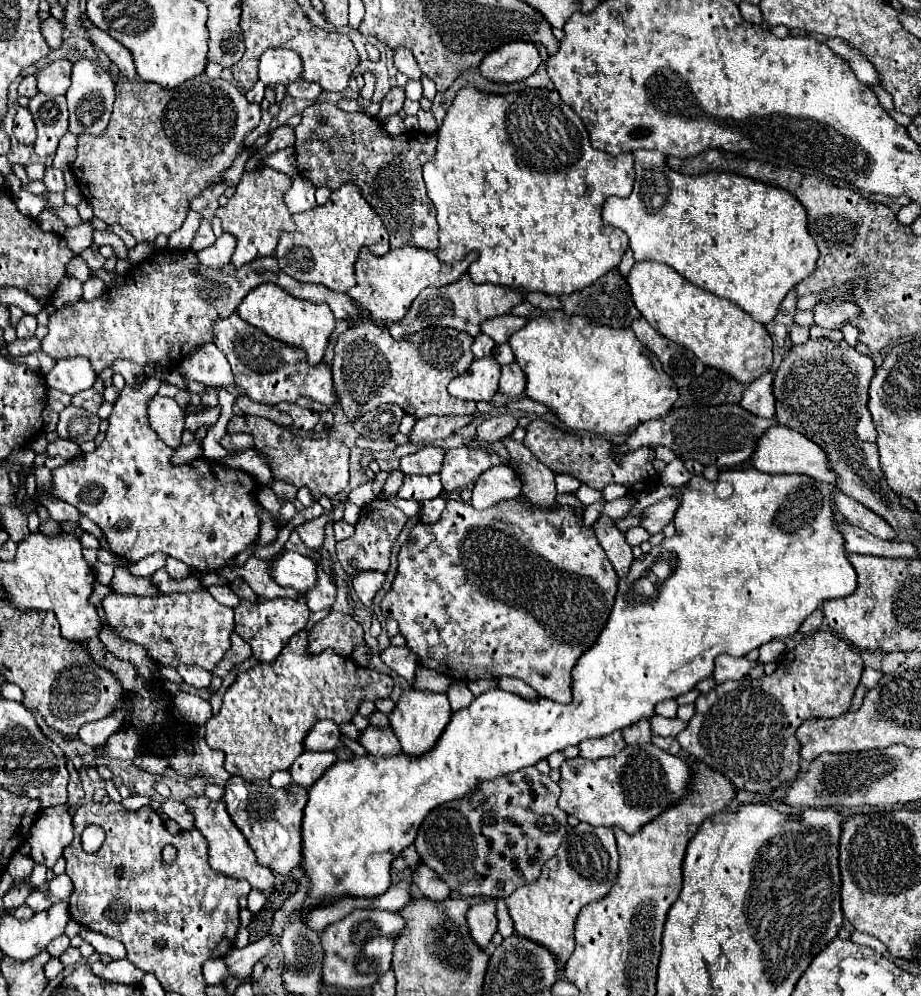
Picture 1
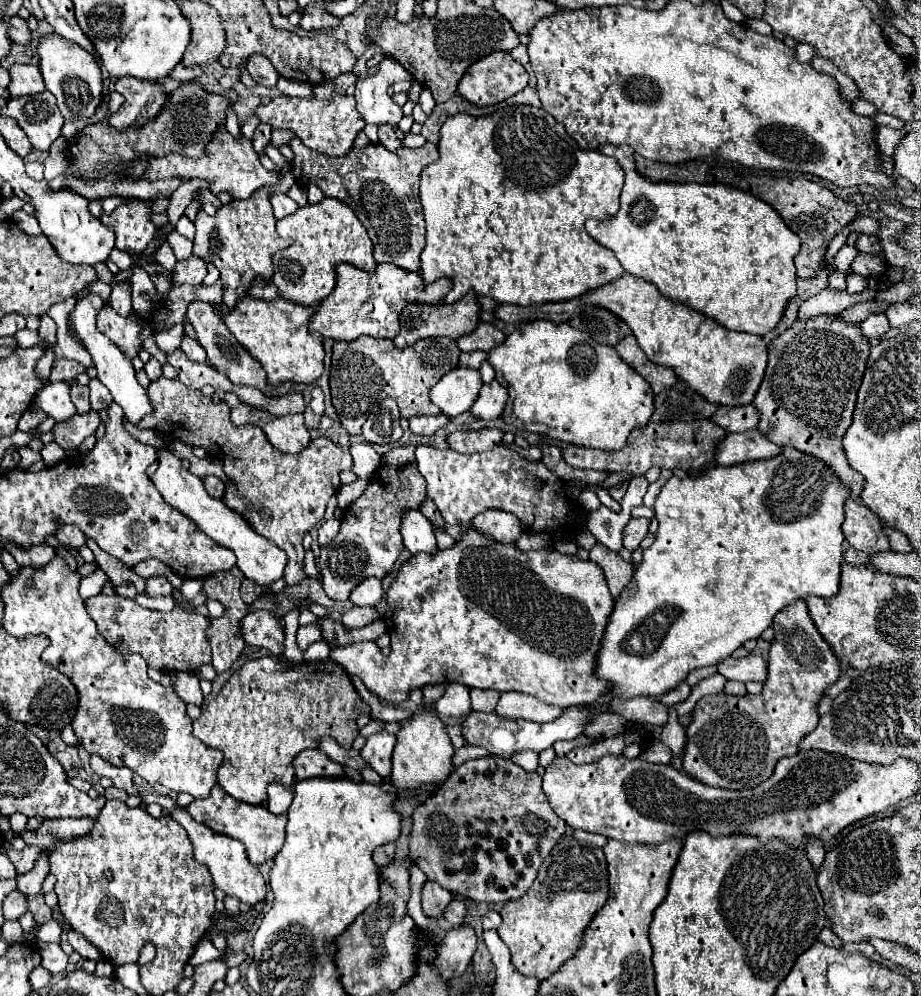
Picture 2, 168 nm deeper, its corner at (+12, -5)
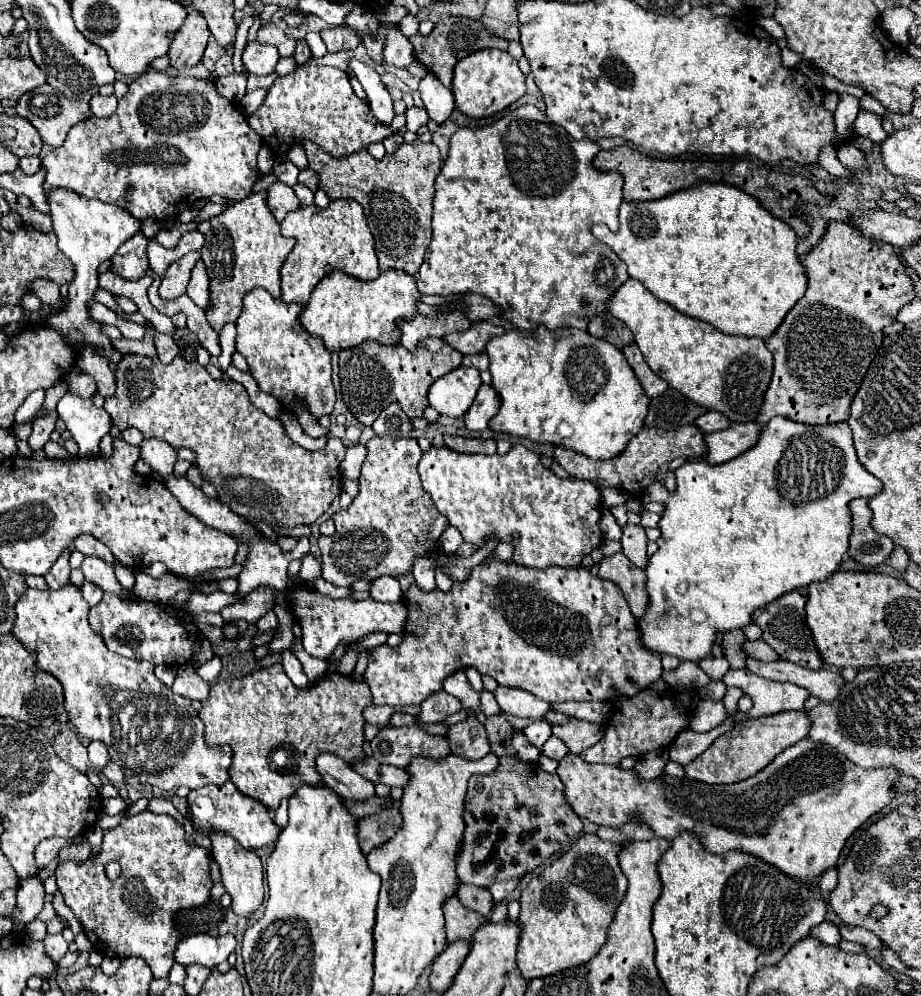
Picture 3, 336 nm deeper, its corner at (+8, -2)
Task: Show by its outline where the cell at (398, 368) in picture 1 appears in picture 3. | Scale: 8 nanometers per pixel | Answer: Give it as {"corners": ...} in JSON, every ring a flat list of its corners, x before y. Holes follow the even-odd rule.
{"corners":[[425,338,417,344,415,352,405,350,401,344,383,346,375,340,367,340,355,348,339,350,341,394,349,412,363,426,371,426,379,412,395,400,399,400,409,418,417,418,423,416,423,410,429,406,429,386,443,374,455,370,461,358,463,354,451,348,443,338]]}

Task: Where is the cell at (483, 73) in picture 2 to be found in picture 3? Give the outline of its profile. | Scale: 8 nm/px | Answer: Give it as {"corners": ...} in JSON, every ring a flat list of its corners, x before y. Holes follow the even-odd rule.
{"corners":[[479,50,463,58,455,66,453,76,453,96,457,108,473,118,491,116,503,108,507,108,511,102,519,100,525,94,525,74,519,70,517,60,503,50]]}

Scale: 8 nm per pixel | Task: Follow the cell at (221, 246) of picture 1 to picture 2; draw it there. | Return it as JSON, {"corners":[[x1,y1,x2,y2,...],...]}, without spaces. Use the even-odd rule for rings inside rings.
{"corners":[[189,257,185,261,177,261,175,269,173,269,173,285,199,285,203,281,203,277,207,275,207,265,199,259,199,257]]}

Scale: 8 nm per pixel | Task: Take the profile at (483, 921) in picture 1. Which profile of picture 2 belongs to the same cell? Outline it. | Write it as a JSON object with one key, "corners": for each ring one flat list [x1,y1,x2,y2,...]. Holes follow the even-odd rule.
{"corners":[[471,927,451,929,443,943,437,947,435,967,443,979,461,977,471,963,471,957,477,949,475,931]]}

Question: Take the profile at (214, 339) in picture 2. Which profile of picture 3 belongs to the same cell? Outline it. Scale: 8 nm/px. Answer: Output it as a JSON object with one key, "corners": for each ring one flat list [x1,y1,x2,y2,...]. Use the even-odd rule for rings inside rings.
{"corners":[[199,260,197,266,193,268,191,282,187,286,187,296,201,308,207,310,211,308,211,294,209,294,209,276,205,272,205,264]]}

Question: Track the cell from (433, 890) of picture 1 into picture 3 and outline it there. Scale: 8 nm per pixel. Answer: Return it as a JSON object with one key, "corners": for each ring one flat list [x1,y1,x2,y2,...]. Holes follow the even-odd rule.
{"corners":[[449,896,443,902,443,916,445,916,445,930,447,930,449,942,461,940,461,938,471,940,473,932,485,922,483,916,463,908,455,896]]}

